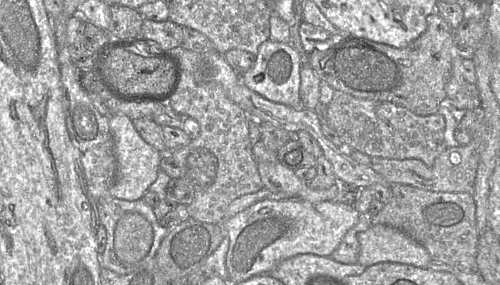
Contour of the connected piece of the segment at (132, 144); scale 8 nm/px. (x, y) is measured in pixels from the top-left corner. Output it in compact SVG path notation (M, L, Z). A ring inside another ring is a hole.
M111 115L109 117L109 127L114 139L117 162L116 180L111 186L109 193L112 197L118 199L129 201L142 199L157 178L163 154L140 136L132 120L126 115Z

